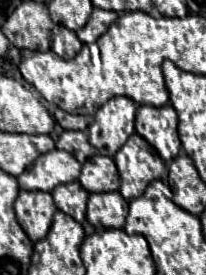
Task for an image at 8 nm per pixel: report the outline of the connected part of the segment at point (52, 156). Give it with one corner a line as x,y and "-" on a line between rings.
51,150
41,154
21,176
17,176
19,186
25,190
51,192
59,184
75,182
81,174
81,164
77,158
65,150

